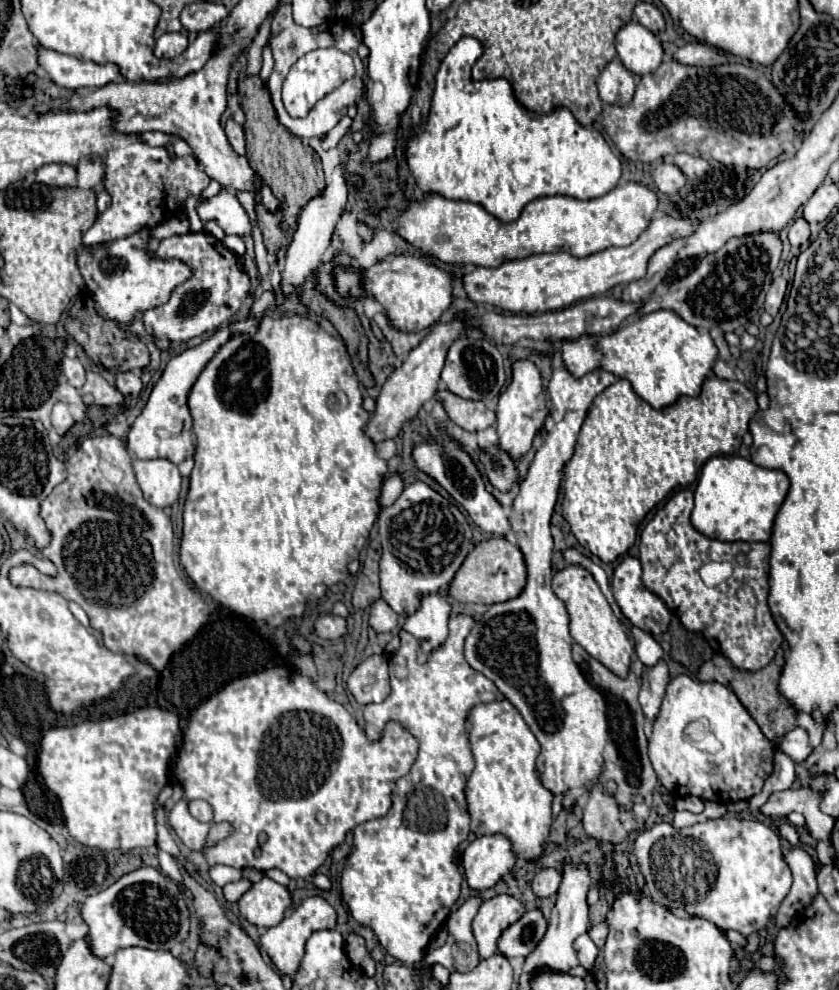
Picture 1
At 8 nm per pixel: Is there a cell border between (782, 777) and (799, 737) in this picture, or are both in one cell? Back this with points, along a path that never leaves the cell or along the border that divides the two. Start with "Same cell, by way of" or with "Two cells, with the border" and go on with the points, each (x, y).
Two cells, with the border (782, 737), (782, 742), (780, 745), (781, 750), (784, 753), (787, 753), (787, 756), (790, 756), (794, 760), (794, 763), (798, 765)

